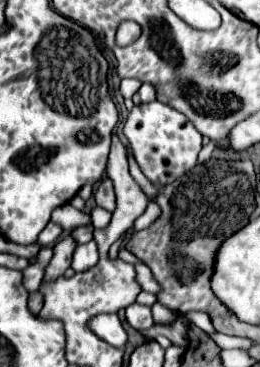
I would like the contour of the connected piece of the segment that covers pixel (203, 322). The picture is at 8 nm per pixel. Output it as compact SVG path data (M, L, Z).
M185 313L183 317L191 319L191 323L197 325L199 329L203 329L205 333L213 333L213 331L215 331L213 325L211 325L211 319L207 317L207 313Z

